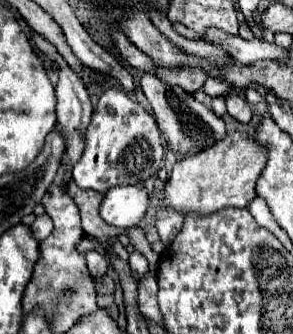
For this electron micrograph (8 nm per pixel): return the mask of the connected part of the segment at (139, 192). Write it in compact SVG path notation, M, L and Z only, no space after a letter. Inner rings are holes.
M143 183L117 185L105 193L101 217L113 227L135 227L145 221L149 209L149 193Z

